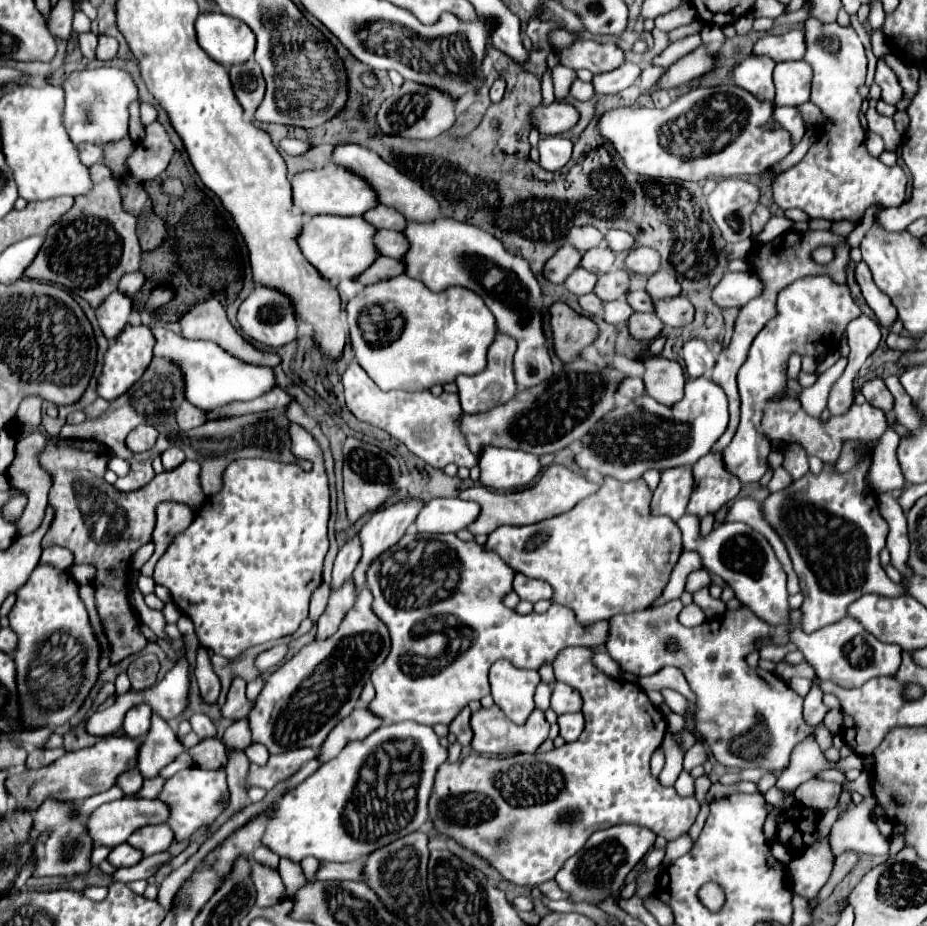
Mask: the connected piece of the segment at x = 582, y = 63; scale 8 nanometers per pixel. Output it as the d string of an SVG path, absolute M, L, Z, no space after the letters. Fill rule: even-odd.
M577 41L573 47L565 47L561 53L561 63L571 69L589 69L591 73L607 73L625 63L625 51L615 43L595 43Z

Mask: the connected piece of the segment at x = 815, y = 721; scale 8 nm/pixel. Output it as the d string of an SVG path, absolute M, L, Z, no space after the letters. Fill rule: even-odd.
M813 685L809 695L805 697L805 705L803 705L805 721L809 725L819 725L823 721L823 717L827 715L827 711L829 711L829 707L821 699L821 689L817 685Z

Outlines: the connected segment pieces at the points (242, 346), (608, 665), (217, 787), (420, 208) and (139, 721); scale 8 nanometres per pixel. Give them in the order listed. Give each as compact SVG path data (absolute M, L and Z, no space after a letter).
M209 299L209 301L203 301L199 305L195 305L181 321L181 333L183 337L187 339L209 339L221 347L225 347L225 351L229 351L231 355L239 357L241 361L247 361L247 363L261 363L265 367L277 367L281 363L281 357L277 353L271 353L271 351L259 351L255 349L233 325L231 321L227 319L227 313L225 313L225 307L219 303L219 299Z
M595 652L593 664L610 677L619 678L623 673L622 668L606 652Z
M189 767L185 771L179 771L165 783L165 791L159 795L165 799L165 803L173 803L173 815L169 817L169 827L175 831L175 841L189 843L193 833L201 825L209 825L217 819L217 815L223 811L223 801L229 799L229 789L225 781L225 771L201 771L197 767Z
M353 143L337 145L331 159L335 163L341 163L343 167L353 167L353 171L357 171L359 175L365 175L369 179L369 183L373 183L373 187L377 187L377 195L381 195L381 203L397 207L397 211L401 211L409 221L431 223L439 217L439 201L433 195L429 195L419 183L413 183L413 179L409 179L407 175L397 171L393 165L385 163L377 153L369 151L367 147L353 145Z
M143 703L143 705L137 705L127 711L127 715L123 719L123 731L131 739L143 737L149 729L151 729L151 707L149 705Z

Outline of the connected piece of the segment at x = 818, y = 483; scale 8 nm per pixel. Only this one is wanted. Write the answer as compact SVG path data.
M845 443L845 451L841 453L841 459L835 467L825 465L821 475L807 473L793 481L787 489L771 493L763 503L765 519L769 519L773 529L781 535L791 555L795 573L799 575L801 593L805 597L801 603L801 629L805 633L813 633L825 625L837 623L845 617L847 607L865 593L877 593L883 597L905 593L903 585L893 583L879 563L879 551L885 547L889 525L879 513L875 491L865 483L865 473L871 463L871 449L875 445L877 443L871 443L869 451L859 455L859 443Z

